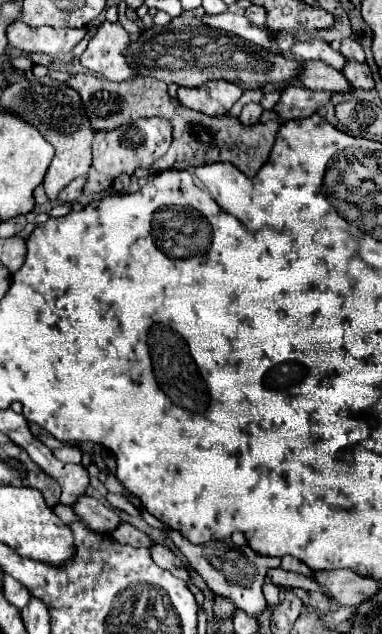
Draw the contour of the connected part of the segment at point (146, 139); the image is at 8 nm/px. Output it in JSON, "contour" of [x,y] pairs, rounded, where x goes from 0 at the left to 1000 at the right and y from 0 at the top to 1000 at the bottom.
{"contour":[[[364,186],[291,208],[254,208],[243,221],[243,259],[233,268],[228,303],[270,303],[312,274],[348,274],[359,265],[390,265],[406,252],[432,246],[448,221],[448,196],[421,186]]]}

